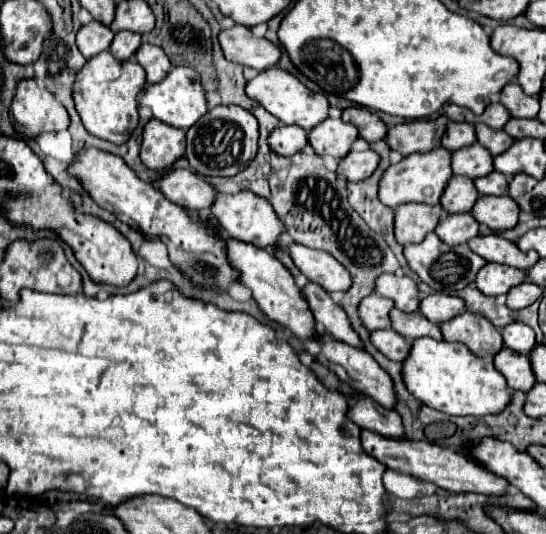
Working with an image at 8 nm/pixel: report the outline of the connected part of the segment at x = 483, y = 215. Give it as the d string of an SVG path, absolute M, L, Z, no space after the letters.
M479 196L479 202L475 202L475 210L471 210L471 216L479 222L489 226L493 232L509 230L517 224L519 206L505 196Z

